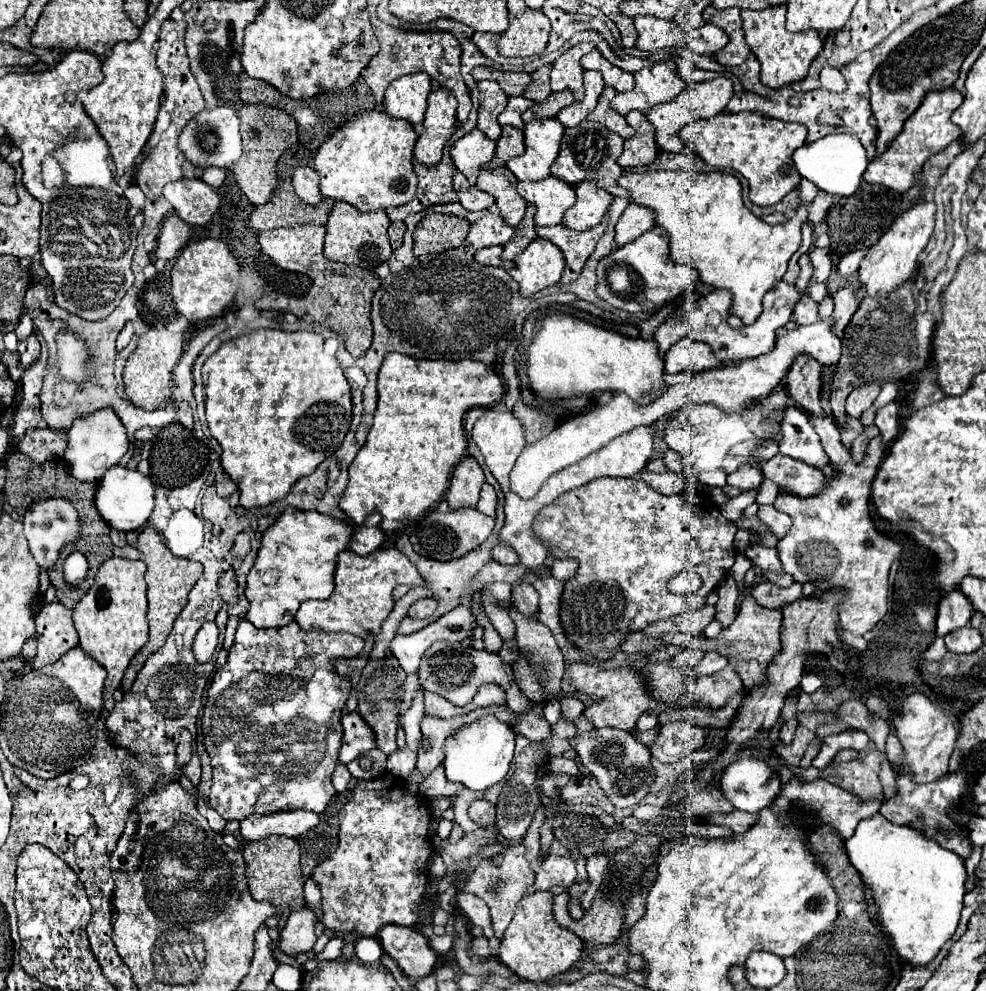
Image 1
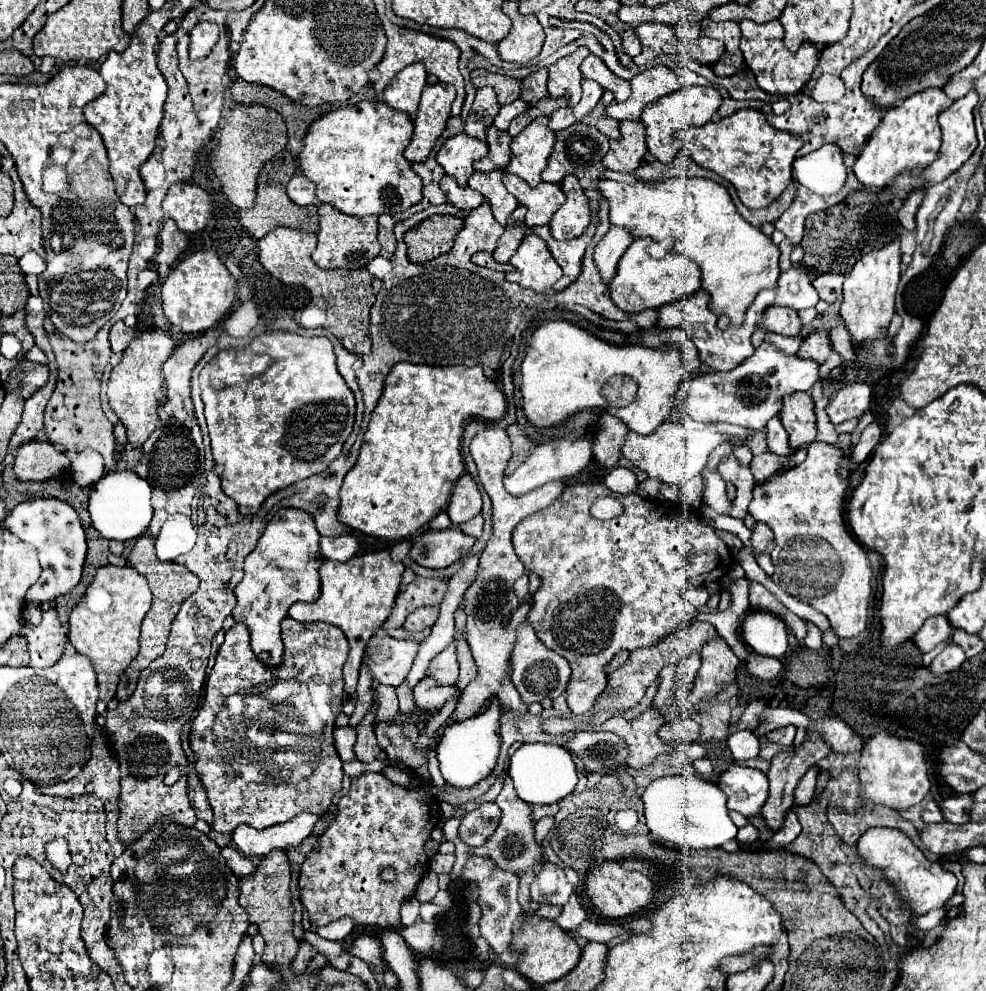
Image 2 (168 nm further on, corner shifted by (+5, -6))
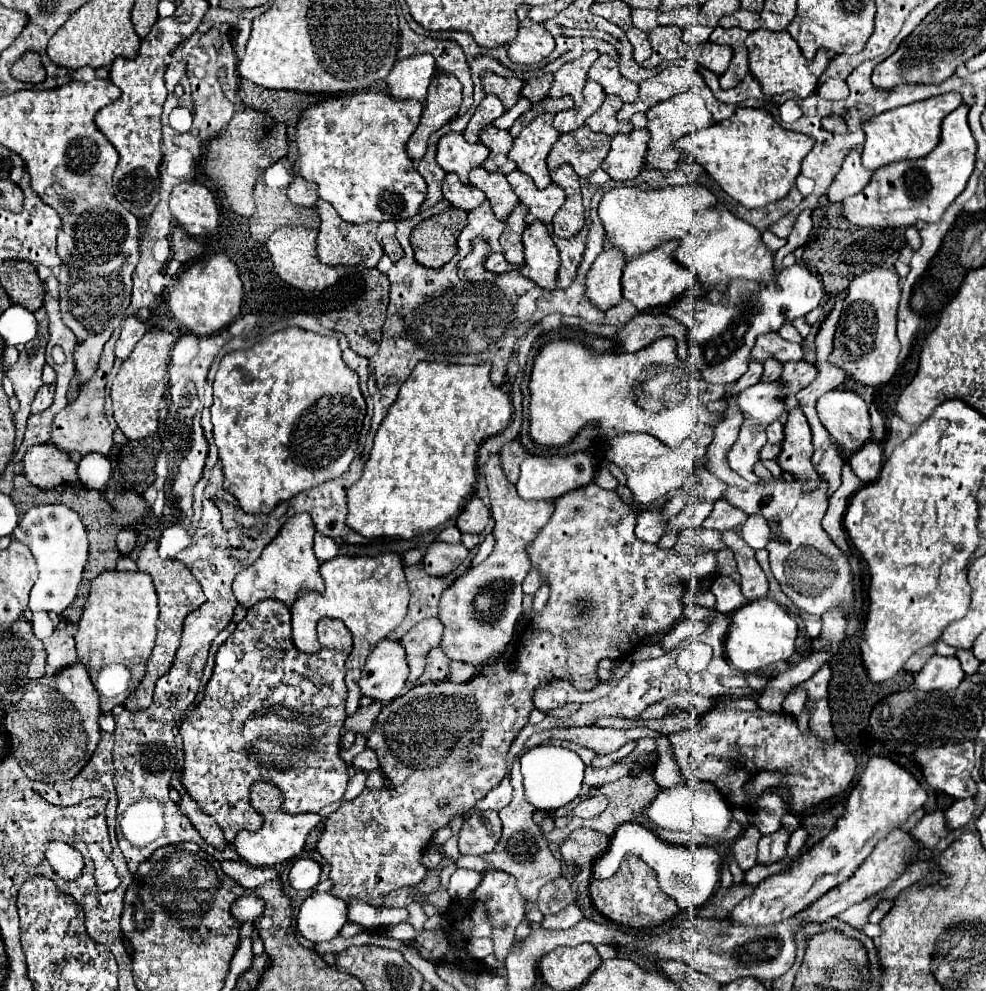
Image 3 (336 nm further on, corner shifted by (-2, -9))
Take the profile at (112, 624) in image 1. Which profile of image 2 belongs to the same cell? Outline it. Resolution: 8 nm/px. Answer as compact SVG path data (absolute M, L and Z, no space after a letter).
M100 566L80 604L70 612L68 640L76 652L88 656L98 676L98 714L106 714L106 704L114 698L120 674L138 654L140 624L150 608L150 588L146 578L132 566Z

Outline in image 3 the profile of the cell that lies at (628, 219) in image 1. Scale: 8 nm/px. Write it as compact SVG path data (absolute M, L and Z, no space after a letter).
M605 249L591 265L585 279L585 297L601 311L621 303L621 273L625 261L617 249Z

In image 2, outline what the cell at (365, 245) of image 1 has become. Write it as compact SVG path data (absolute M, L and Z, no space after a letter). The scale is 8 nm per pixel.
M320 204L318 208L318 220L320 220L320 230L318 230L318 246L312 254L312 260L324 268L346 268L346 270L358 270L366 268L370 260L374 260L380 254L380 244L378 244L378 218L376 216L346 216L340 210L336 210L330 204Z

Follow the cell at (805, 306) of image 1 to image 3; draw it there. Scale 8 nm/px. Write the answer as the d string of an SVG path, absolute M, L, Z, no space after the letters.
M779 333L759 335L759 337L757 337L757 343L755 343L755 347L753 347L753 353L751 353L751 361L765 363L769 357L781 359L781 363L801 361L803 349L801 349L799 343L789 343L789 341L781 339Z

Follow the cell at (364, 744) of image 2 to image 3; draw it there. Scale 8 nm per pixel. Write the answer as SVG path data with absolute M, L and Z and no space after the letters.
M371 749L361 751L361 753L353 759L353 767L355 767L355 769L361 769L361 771L367 771L367 773L373 771L373 769L377 769L379 763L377 763L375 751L371 751Z

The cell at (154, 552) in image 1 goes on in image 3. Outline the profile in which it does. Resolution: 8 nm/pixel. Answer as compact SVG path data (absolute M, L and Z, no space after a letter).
M149 541L141 549L137 565L139 565L139 571L145 571L145 573L149 573L153 577L153 583L155 583L155 589L157 589L157 595L159 595L159 621L157 621L157 643L155 643L155 649L153 649L153 653L149 657L147 673L145 673L141 685L137 687L137 691L125 703L141 703L141 709L147 709L151 705L151 701L153 701L153 689L155 689L157 679L163 677L169 671L169 667L173 663L173 657L175 657L175 651L179 649L181 629L183 629L185 617L193 609L197 609L197 607L201 607L205 603L205 595L201 591L199 581L191 575L191 571L181 561L161 559L159 557L155 541Z

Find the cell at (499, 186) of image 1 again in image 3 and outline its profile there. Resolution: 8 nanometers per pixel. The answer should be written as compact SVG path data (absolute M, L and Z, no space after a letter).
M475 167L469 173L469 183L475 185L475 187L479 187L485 193L485 197L489 199L489 203L491 203L497 219L501 219L501 221L505 221L509 217L509 213L519 203L517 195L513 193L513 189L507 183L507 179L505 179L503 173L489 173L483 167Z

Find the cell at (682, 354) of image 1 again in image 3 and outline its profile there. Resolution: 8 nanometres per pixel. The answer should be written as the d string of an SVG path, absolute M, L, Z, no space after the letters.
M637 313L631 321L623 325L623 331L617 331L615 341L627 353L637 353L659 337L675 337L679 359L687 357L687 329L677 319L671 319L665 313Z

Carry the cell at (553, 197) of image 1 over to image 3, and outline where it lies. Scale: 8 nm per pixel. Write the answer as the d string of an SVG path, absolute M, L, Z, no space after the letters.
M513 171L507 175L509 185L513 187L513 191L517 193L519 201L523 205L527 205L527 217L525 221L531 225L533 221L543 221L543 223L551 223L553 215L561 209L563 201L565 201L565 191L557 185L549 185L547 189L537 189L535 183L529 179L529 175L525 175L523 171Z

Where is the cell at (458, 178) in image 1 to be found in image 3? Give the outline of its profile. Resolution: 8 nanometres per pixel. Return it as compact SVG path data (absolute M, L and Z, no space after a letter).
M447 173L443 179L443 195L445 195L445 199L449 199L449 203L453 207L459 207L465 211L479 207L485 201L485 195L481 189L477 189L473 185L463 185L459 181L459 177L453 173Z

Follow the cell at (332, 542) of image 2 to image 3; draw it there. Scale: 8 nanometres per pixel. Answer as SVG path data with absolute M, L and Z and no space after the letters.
M315 533L315 547L313 549L315 549L315 555L319 557L319 563L325 563L325 561L339 555L337 543L331 537L325 537L321 533Z

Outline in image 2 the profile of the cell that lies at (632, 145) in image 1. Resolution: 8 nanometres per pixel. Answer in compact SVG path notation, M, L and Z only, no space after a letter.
M640 120L620 122L622 140L610 140L610 152L602 158L602 164L614 172L634 172L648 152L644 124Z

